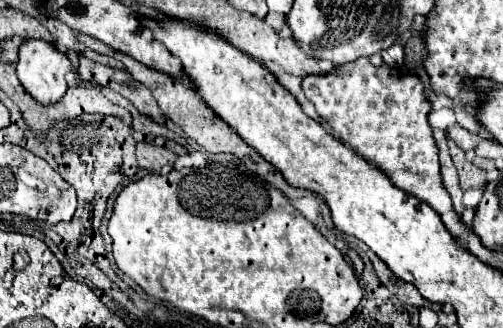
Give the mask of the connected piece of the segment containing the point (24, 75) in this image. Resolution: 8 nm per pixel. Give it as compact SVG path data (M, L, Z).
M25 40L19 46L19 62L17 62L17 76L19 82L25 86L25 90L41 104L53 104L57 102L65 90L67 90L67 72L71 72L71 60L67 58L65 52L61 52L55 44L47 40Z

